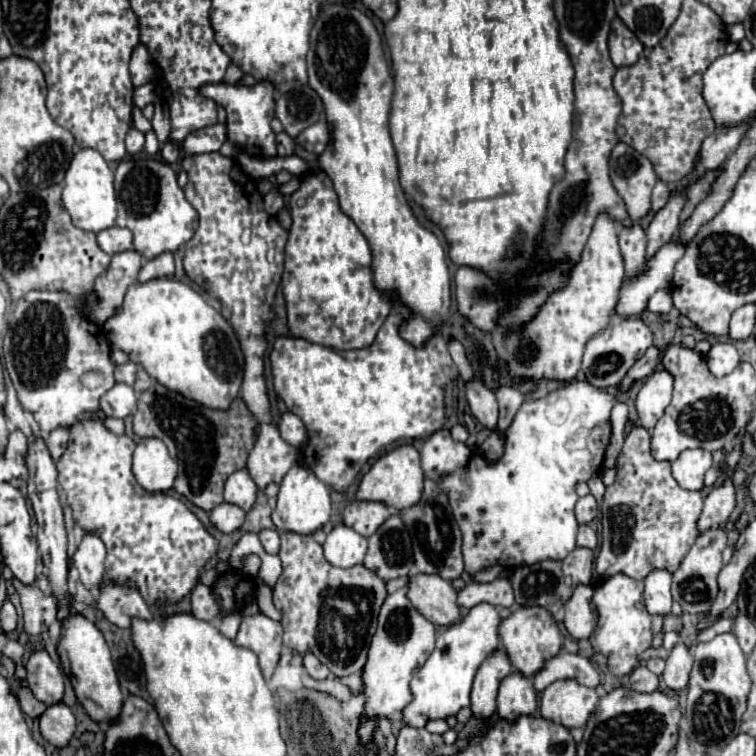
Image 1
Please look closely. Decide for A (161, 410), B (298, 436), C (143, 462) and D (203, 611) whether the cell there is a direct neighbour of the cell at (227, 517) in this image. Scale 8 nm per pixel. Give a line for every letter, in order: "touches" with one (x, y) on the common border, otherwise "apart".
A: touches (216, 505)
B: apart
C: apart
D: apart

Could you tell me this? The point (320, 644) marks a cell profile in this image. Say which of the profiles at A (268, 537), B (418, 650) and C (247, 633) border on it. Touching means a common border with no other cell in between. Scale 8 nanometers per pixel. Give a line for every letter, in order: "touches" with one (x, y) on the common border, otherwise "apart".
A: touches (279, 543)
B: touches (375, 632)
C: touches (282, 635)

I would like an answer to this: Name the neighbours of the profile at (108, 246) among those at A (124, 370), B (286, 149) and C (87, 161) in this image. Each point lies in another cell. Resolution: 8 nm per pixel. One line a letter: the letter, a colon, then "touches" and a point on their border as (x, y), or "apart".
A: apart
B: apart
C: touches (107, 227)

